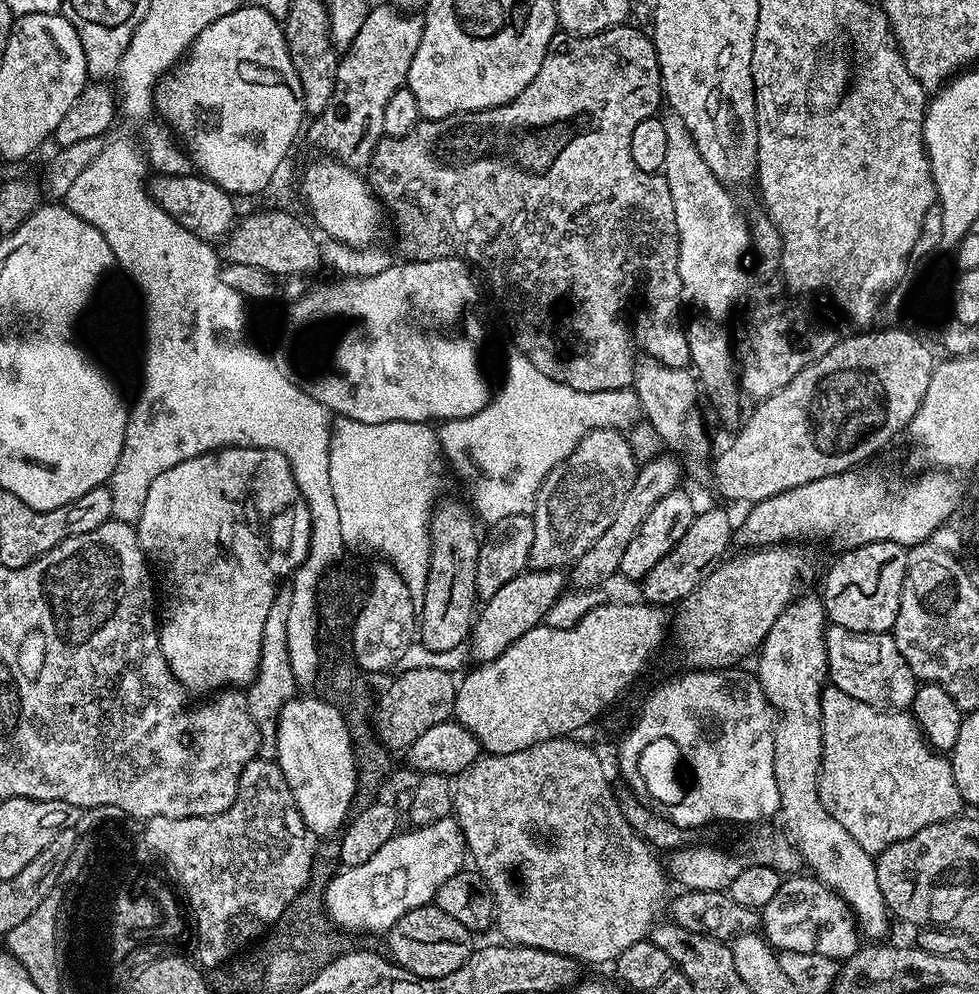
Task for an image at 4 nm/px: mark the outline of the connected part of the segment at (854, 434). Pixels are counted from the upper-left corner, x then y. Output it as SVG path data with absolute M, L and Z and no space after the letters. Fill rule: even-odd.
M846 368L833 369L834 372L824 375L817 381L815 396L810 409L811 417L827 432L834 434L839 451L845 451L865 439L867 433L881 424L881 406L878 403L881 392L868 371Z

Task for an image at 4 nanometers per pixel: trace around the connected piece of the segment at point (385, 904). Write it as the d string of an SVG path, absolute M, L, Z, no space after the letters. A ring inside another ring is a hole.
M441 818L429 825L415 827L412 831L397 833L368 856L367 862L345 869L350 887L348 900L368 904L368 912L376 912L376 908L380 908L380 934L387 933L405 912L431 903L438 886L444 885L446 878L461 871L462 862L466 860L463 834L455 819ZM377 878L388 878L390 881L370 886L370 882Z

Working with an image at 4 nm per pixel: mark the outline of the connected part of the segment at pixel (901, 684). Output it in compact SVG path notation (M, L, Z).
M829 623L824 638L828 655L827 679L831 687L846 690L850 698L858 698L858 702L873 706L904 710L911 705L918 689L918 681L906 658L902 658L895 635L888 632L851 632Z

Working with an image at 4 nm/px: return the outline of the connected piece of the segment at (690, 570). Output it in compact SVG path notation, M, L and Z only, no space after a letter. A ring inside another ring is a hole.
M713 506L695 517L696 521L689 526L688 532L684 532L673 543L672 547L661 556L658 562L645 576L643 599L649 605L674 604L679 605L692 591L704 580L706 573L725 555L728 543L732 540L732 520L720 509Z

